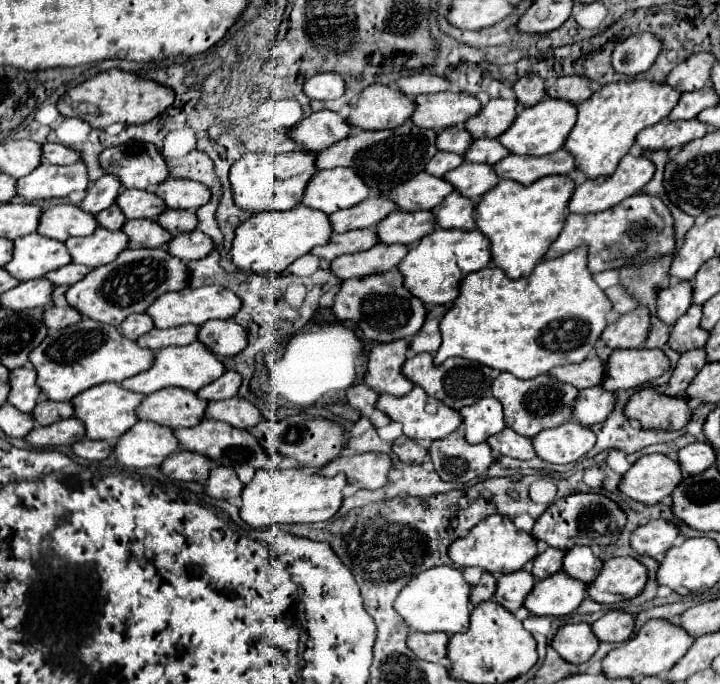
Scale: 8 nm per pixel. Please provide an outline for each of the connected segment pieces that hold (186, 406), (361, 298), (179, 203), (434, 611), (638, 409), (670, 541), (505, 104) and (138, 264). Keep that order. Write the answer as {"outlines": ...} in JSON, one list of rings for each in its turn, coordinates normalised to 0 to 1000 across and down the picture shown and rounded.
{"outlines":[[[[233,566],[206,577],[192,595],[192,610],[239,627],[275,621],[286,607],[286,586],[264,569]]],[[[553,393],[475,411],[475,420],[472,420],[472,428],[467,431],[461,455],[469,463],[469,469],[497,472],[506,490],[525,501],[575,493],[583,484],[583,475],[589,475],[594,461],[592,446],[561,420],[561,405],[556,402]]],[[[233,259],[228,268],[217,273],[214,282],[225,288],[236,306],[258,306],[258,308],[278,306],[278,300],[286,300],[289,291],[294,288],[292,276],[283,268],[244,259]]],[[[603,829],[578,841],[547,879],[550,896],[561,905],[569,923],[600,925],[614,923],[622,928],[644,925],[653,914],[653,855],[644,849],[642,835],[631,829]]],[[[894,566],[883,572],[867,595],[872,613],[889,615],[897,627],[939,630],[958,618],[961,598],[953,580],[931,580],[908,566]]],[[[922,759],[900,762],[875,782],[875,800],[886,811],[900,814],[922,811],[939,791],[942,791],[942,770]]],[[[681,145],[667,168],[647,177],[644,186],[656,194],[658,203],[672,200],[694,200],[717,174],[719,168],[719,148],[717,145]]],[[[228,361],[219,364],[172,364],[172,370],[167,370],[167,376],[161,382],[156,382],[153,387],[142,387],[139,393],[128,393],[111,414],[100,417],[92,425],[94,443],[108,452],[117,463],[128,463],[131,469],[139,472],[150,472],[158,478],[167,478],[167,472],[183,461],[183,458],[200,458],[211,440],[217,440],[225,428],[236,428],[236,425],[250,425],[261,417],[261,387],[236,373]]]]}

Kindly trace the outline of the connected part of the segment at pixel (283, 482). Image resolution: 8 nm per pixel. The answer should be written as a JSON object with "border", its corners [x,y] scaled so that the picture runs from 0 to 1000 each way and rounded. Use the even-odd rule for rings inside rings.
{"border":[[[361,686],[339,712],[333,756],[350,770],[375,770],[389,765],[439,765],[456,762],[475,741],[475,715],[483,703],[475,694],[447,697],[428,686]]]}

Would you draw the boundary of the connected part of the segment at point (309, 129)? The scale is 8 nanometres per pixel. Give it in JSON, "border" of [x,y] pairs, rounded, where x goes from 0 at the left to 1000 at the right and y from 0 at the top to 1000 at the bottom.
{"border":[[[442,162],[431,171],[419,174],[408,189],[403,189],[403,200],[422,212],[431,224],[444,224],[458,212],[486,200],[492,186],[483,174],[472,171],[464,162]]]}

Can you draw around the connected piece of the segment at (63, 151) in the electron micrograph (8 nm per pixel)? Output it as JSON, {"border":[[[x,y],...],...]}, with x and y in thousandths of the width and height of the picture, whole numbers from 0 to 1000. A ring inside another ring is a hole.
{"border":[[[61,209],[58,224],[69,238],[78,238],[78,241],[100,241],[111,235],[111,221],[81,212],[81,209]]]}

